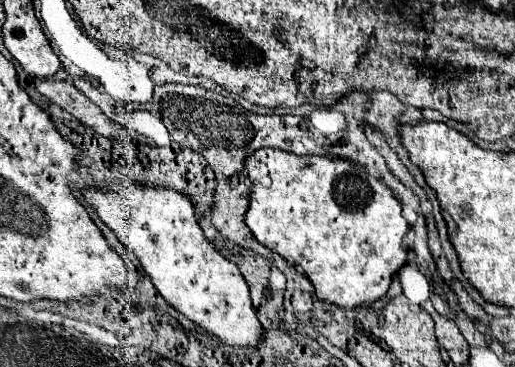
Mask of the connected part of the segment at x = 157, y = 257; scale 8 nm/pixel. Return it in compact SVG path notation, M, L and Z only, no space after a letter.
M121 185L117 191L101 191L101 189L87 189L85 199L95 207L101 221L113 229L113 233L119 237L119 241L139 259L143 271L151 277L153 285L161 293L161 297L175 307L181 315L185 315L189 321L205 329L209 335L215 335L223 345L229 347L241 347L241 349L257 349L263 343L263 327L257 319L257 315L251 309L249 299L249 287L239 273L239 269L227 261L223 255L219 255L211 243L205 239L197 217L193 213L193 205L189 197L167 191L167 189L145 189L135 185Z

